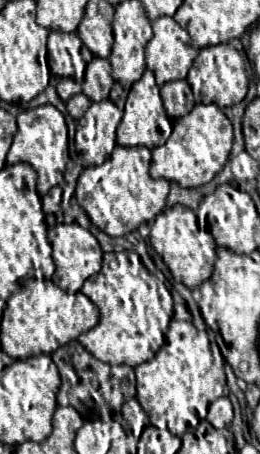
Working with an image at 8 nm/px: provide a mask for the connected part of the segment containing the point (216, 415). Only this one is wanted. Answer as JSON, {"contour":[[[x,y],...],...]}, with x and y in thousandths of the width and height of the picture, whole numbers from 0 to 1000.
{"contour":[[[869,872],[823,881],[823,890],[808,890],[808,907],[788,921],[823,943],[877,943],[892,930],[892,890]]]}

